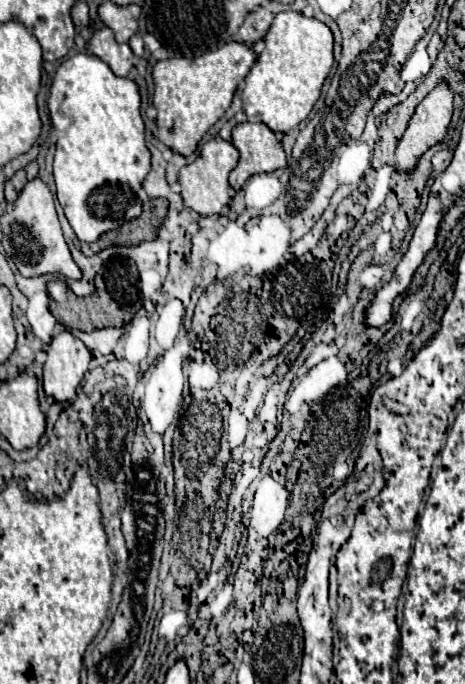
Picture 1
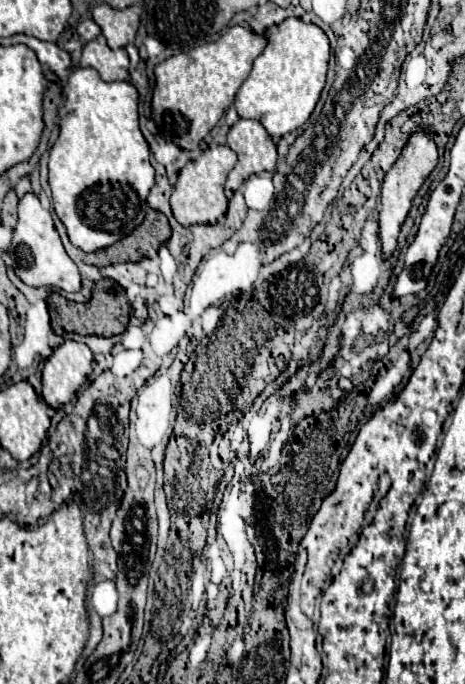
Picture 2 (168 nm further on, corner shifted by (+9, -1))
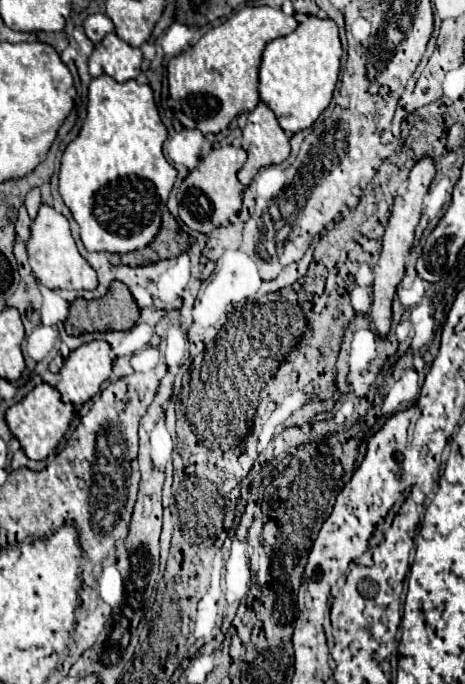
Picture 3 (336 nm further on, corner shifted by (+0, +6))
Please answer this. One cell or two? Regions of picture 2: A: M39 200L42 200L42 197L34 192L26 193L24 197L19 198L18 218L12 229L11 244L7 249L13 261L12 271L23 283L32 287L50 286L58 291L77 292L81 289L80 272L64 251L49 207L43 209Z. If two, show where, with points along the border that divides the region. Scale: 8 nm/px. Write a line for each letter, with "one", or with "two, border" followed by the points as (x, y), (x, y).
A: one

